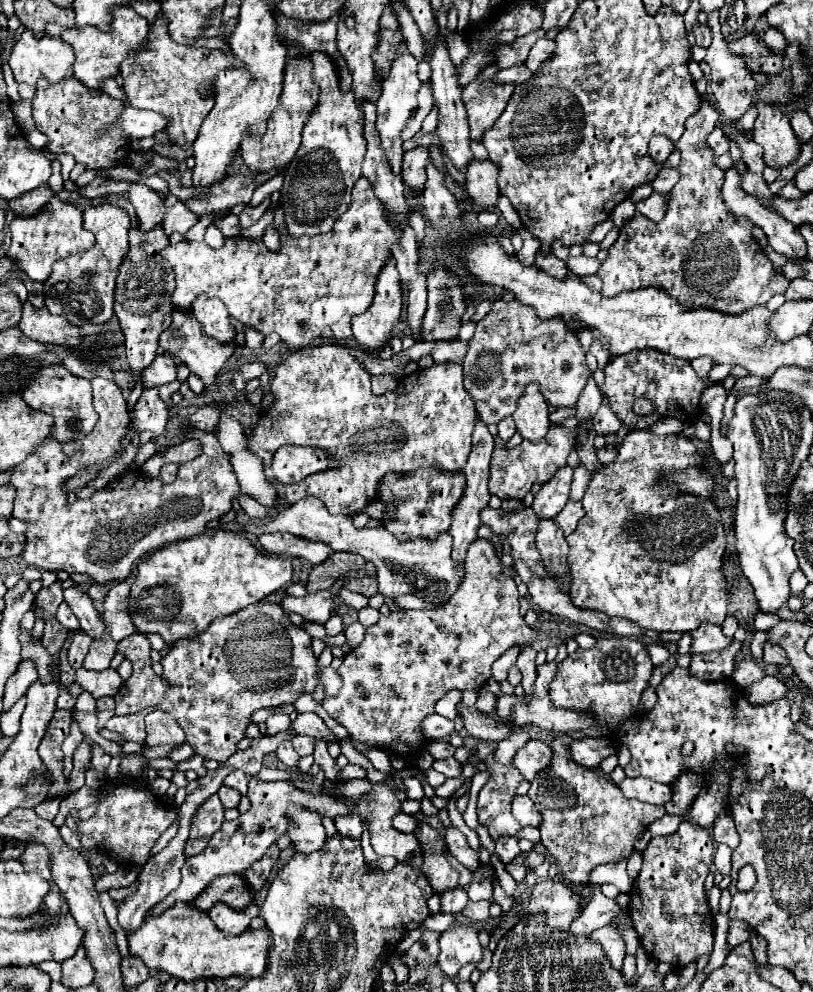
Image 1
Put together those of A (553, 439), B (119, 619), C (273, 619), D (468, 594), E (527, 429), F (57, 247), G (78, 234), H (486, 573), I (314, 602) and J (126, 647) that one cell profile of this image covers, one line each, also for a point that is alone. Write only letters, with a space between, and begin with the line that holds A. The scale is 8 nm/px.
A
B
C
D H
E
F G
I
J

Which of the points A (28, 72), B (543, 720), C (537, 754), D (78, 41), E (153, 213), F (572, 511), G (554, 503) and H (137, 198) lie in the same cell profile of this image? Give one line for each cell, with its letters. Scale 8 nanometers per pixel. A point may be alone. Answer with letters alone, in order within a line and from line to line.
A
B
C
D
E H
F
G

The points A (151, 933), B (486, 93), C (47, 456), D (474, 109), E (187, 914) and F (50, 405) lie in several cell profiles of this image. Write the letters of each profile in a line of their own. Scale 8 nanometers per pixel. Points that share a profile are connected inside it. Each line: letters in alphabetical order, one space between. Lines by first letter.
A E
B D
C
F

